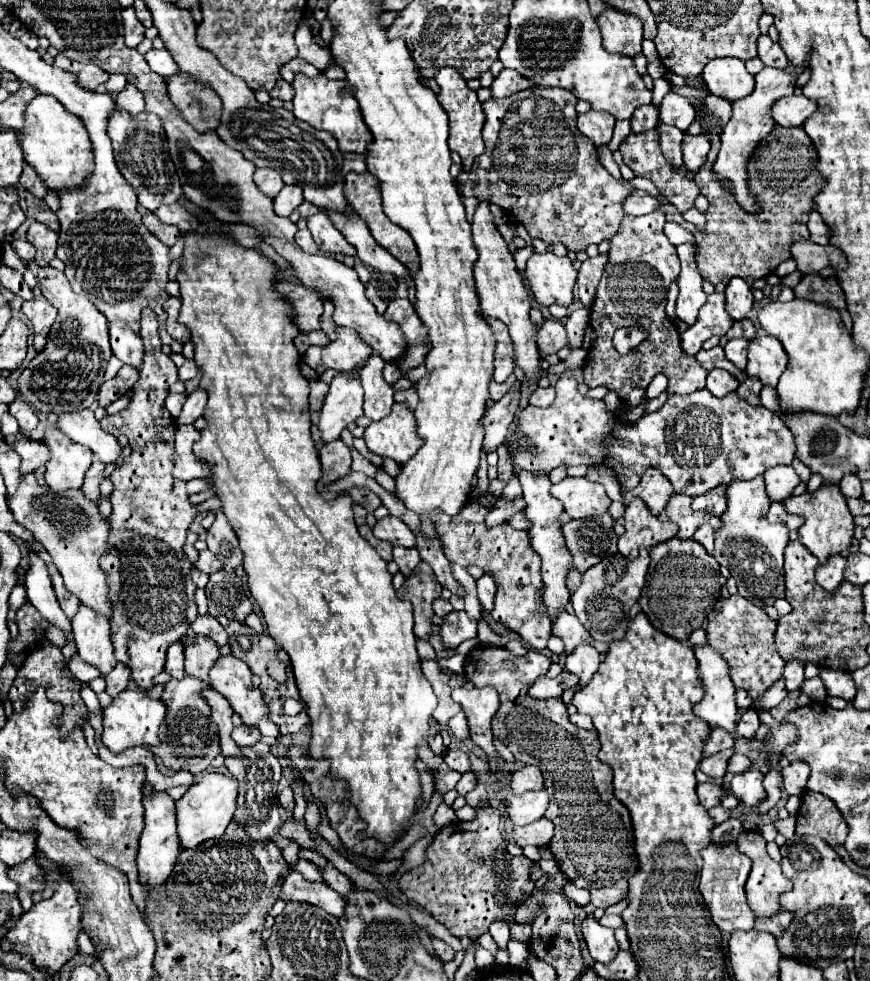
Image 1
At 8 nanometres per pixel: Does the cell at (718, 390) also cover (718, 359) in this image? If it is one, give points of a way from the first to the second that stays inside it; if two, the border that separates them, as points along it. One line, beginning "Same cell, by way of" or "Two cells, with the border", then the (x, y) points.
Two cells, with the border (708, 372), (714, 368), (726, 369), (740, 382)

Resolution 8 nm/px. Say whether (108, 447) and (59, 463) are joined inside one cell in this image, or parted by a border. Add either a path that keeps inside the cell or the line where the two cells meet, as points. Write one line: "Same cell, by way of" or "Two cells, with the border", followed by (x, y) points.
Two cells, with the border (56, 425), (75, 443), (87, 446), (94, 453), (95, 459)

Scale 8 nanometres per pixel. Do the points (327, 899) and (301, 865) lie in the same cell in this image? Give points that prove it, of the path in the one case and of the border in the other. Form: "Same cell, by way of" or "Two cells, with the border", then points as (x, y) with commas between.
Two cells, with the border (290, 870), (297, 871), (297, 873), (300, 873), (307, 881), (310, 882), (324, 881)

